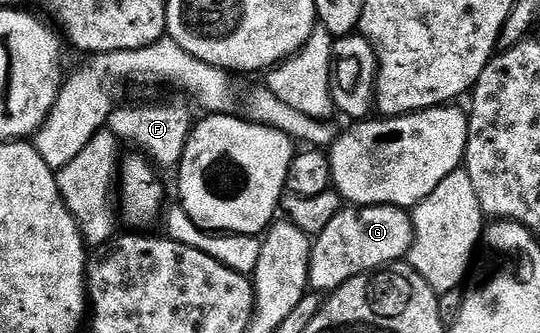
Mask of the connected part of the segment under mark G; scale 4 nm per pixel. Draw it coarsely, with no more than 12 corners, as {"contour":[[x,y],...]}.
{"contour":[[398,205],[344,207],[314,238],[310,288],[330,295],[402,262],[415,228]]}

